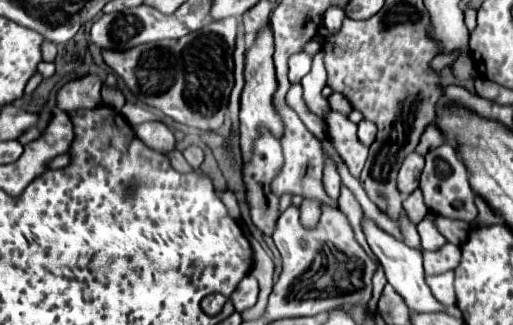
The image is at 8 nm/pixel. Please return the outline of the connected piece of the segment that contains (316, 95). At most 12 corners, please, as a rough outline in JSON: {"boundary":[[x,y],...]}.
{"boundary":[[323,52],[301,78],[303,98],[313,114],[325,116],[329,102],[321,94],[327,80]]}

